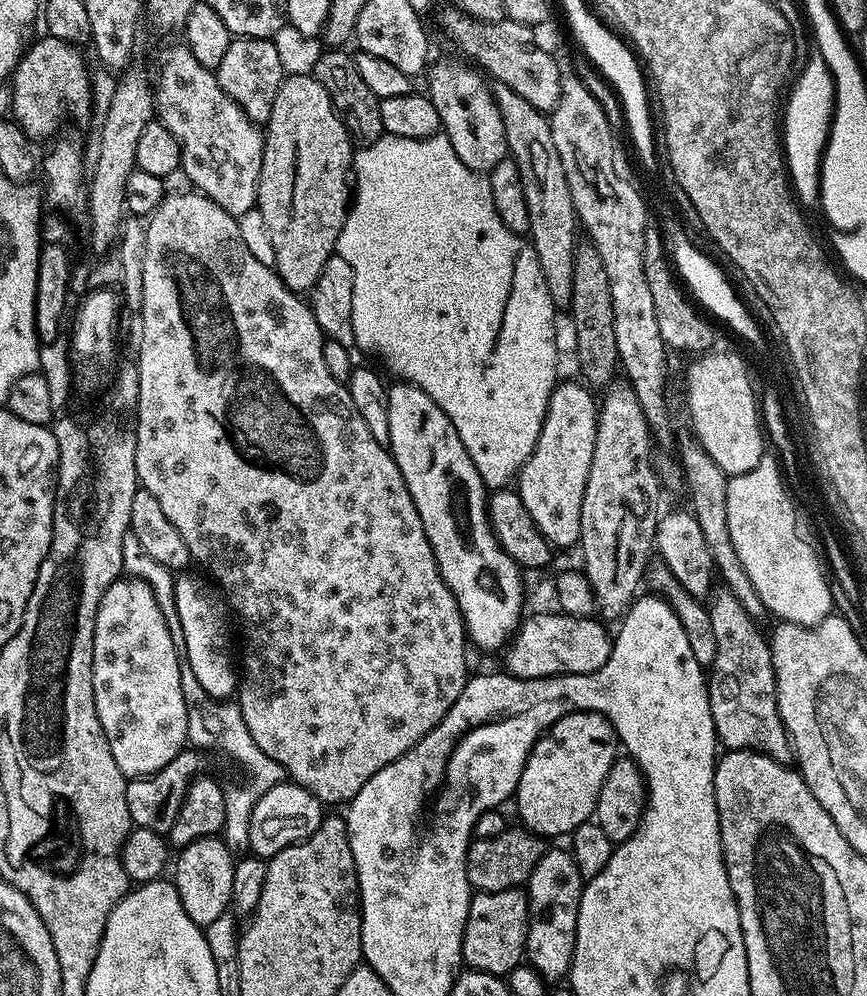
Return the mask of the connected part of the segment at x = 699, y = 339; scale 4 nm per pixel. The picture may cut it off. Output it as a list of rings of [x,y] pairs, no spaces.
[[[650,226],[644,239],[644,265],[646,266],[646,282],[650,282],[650,294],[654,297],[654,314],[658,314],[658,330],[662,330],[662,338],[669,349],[677,348],[680,352],[704,354],[713,347],[716,332],[696,313],[697,305],[686,295],[685,289],[678,283],[665,245],[660,245],[662,236],[656,233],[656,228]]]

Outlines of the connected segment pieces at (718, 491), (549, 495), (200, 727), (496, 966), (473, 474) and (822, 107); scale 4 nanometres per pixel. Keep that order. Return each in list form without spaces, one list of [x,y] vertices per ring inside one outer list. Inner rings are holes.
[[[685,430],[681,436],[679,433],[678,448],[679,444],[678,461],[681,470],[684,471],[688,500],[692,503],[690,511],[698,522],[698,527],[702,529],[702,538],[706,538],[706,546],[710,546],[715,575],[719,579],[720,576],[724,579],[721,580],[723,587],[729,588],[734,598],[742,602],[742,610],[746,610],[746,614],[750,614],[752,620],[764,622],[764,619],[769,619],[770,613],[762,598],[758,598],[758,590],[754,590],[754,582],[750,582],[746,569],[742,567],[742,562],[738,559],[738,550],[734,550],[734,542],[730,542],[730,526],[726,526],[726,486],[730,477],[720,469],[718,462],[714,462],[714,458],[710,458],[710,454],[706,454],[691,431]]]
[[[557,383],[538,442],[518,473],[522,502],[530,510],[530,518],[534,518],[540,533],[556,550],[565,550],[580,542],[582,494],[586,494],[586,478],[590,478],[590,462],[594,458],[598,411],[597,397],[595,400],[591,395],[595,396],[583,383]]]
[[[187,662],[181,663],[182,694],[186,698],[186,722],[188,723],[188,744],[193,749],[205,750],[213,748],[216,752],[225,752],[236,764],[244,764],[244,781],[229,787],[224,793],[226,798],[226,822],[222,839],[225,846],[234,854],[240,854],[248,848],[250,838],[250,814],[254,814],[254,806],[266,790],[275,784],[283,784],[286,773],[274,758],[266,758],[262,750],[258,750],[258,742],[250,738],[250,730],[246,730],[246,722],[242,718],[239,703],[221,702],[208,696],[206,690],[194,678],[194,670],[190,670]]]
[[[520,888],[497,892],[476,892],[469,902],[461,958],[474,972],[507,977],[522,964],[528,947],[528,897]]]
[[[393,383],[388,389],[388,409],[390,442],[387,447],[396,459],[398,470],[402,470],[402,478],[410,490],[410,498],[414,498],[418,518],[422,518],[426,538],[434,550],[438,570],[458,602],[467,639],[488,652],[494,651],[495,648],[503,649],[520,627],[522,613],[526,608],[526,587],[524,588],[524,580],[520,577],[520,565],[512,561],[506,550],[502,550],[498,538],[492,532],[492,523],[488,521],[489,493],[482,478],[470,454],[466,454],[462,438],[458,438],[454,422],[446,418],[446,414],[434,402],[434,398],[430,398],[430,394],[413,384]]]
[[[809,48],[804,69],[801,70],[800,77],[799,72],[795,77],[796,85],[794,80],[788,104],[783,105],[782,111],[788,115],[788,156],[792,156],[792,176],[796,176],[796,188],[800,188],[804,204],[820,204],[820,162],[832,126],[834,85],[832,73],[829,72],[819,48]]]

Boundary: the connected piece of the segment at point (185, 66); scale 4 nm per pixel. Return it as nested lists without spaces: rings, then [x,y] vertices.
[[[177,42],[160,52],[160,69],[154,76],[154,112],[160,123],[174,134],[174,138],[180,144],[180,168],[188,175],[188,180],[195,191],[204,196],[209,196],[222,210],[226,210],[231,216],[244,218],[256,207],[256,195],[258,194],[258,182],[262,170],[262,158],[264,157],[264,137],[261,125],[253,124],[247,116],[222,90],[215,71],[204,68],[194,54],[190,54],[187,44]]]

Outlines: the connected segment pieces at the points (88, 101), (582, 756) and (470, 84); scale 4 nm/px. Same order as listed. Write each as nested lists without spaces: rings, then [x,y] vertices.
[[[41,36],[33,48],[31,45],[21,55],[10,77],[11,115],[33,142],[44,140],[47,136],[55,137],[60,132],[60,123],[67,116],[72,120],[84,120],[92,112],[92,76],[80,53],[83,51],[77,45],[53,36]]]
[[[567,712],[554,726],[549,728],[540,741],[532,748],[526,766],[522,770],[522,778],[516,787],[514,805],[520,815],[519,823],[533,836],[567,837],[578,826],[589,823],[595,817],[598,794],[606,782],[606,774],[610,774],[612,764],[618,759],[618,741],[612,724],[597,712]]]
[[[444,60],[441,64],[435,64],[430,68],[432,77],[428,80],[426,94],[438,110],[443,135],[448,137],[450,146],[454,146],[454,154],[458,154],[470,170],[485,174],[492,172],[494,166],[508,156],[508,143],[506,130],[502,126],[502,114],[498,114],[489,81],[471,63]]]

